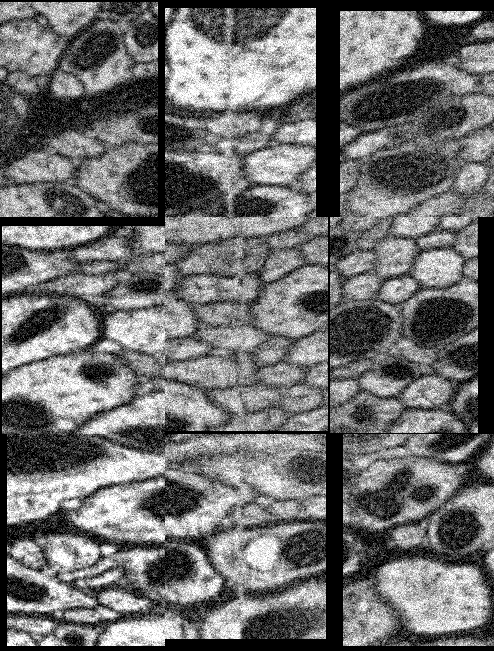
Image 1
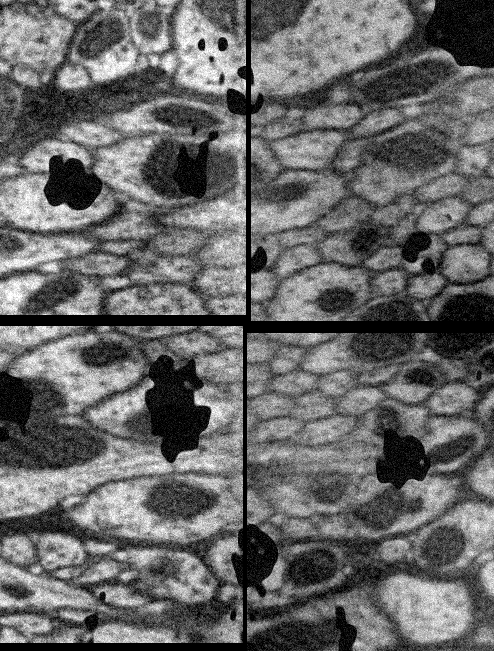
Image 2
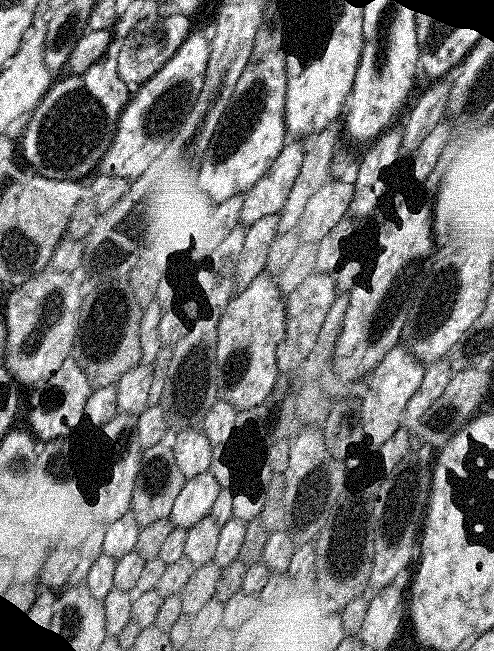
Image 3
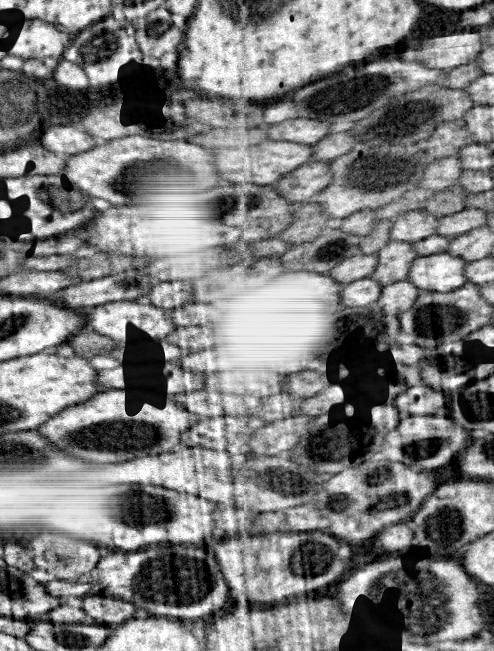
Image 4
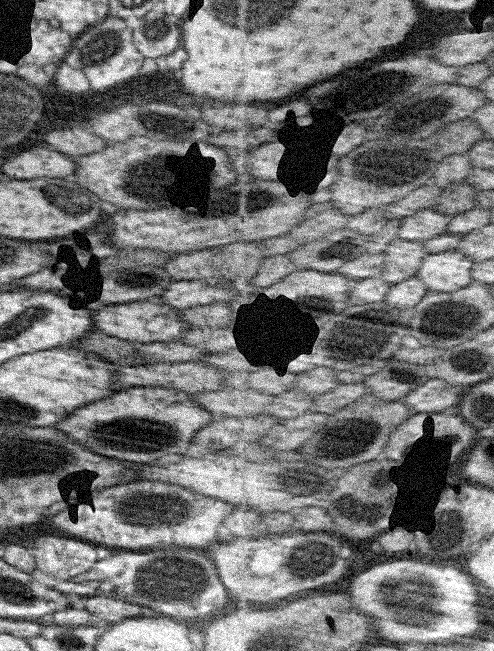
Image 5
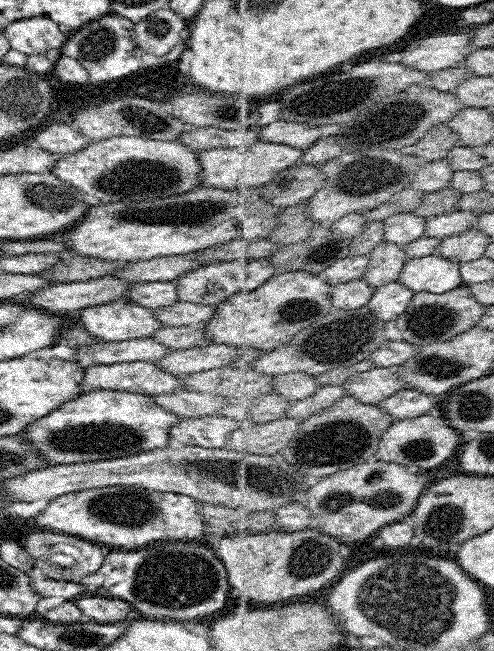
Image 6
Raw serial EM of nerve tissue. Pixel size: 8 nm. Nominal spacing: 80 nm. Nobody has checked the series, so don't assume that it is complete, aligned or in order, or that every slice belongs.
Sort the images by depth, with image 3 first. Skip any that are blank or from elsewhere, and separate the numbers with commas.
3, 6, 4, 5, 1, 2

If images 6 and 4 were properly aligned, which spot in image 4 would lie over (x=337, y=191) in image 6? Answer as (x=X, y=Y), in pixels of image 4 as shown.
(x=337, y=191)

